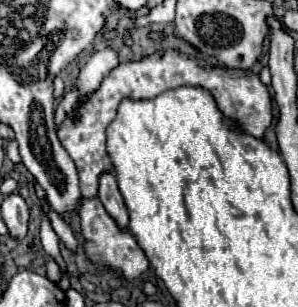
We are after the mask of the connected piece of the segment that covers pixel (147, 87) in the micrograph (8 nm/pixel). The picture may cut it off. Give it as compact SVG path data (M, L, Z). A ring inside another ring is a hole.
M159 51L151 57L145 57L135 63L121 63L115 67L101 83L101 87L87 99L85 105L79 107L79 115L67 115L57 137L69 157L75 161L79 171L79 187L83 197L97 197L99 175L103 171L111 171L111 159L105 151L105 127L115 119L117 105L123 97L131 99L151 99L167 89L175 89L181 85L199 85L213 93L219 109L229 119L237 119L237 123L253 137L263 137L265 129L271 125L271 97L267 87L253 73L229 71L223 67L209 65L205 61L181 55L177 51Z

